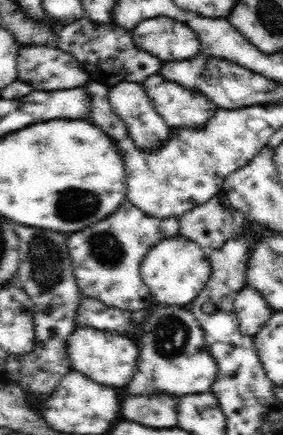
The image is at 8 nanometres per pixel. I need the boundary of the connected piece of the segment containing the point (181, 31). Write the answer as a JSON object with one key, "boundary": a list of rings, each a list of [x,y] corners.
{"boundary":[[[155,17],[130,31],[133,42],[164,61],[182,61],[199,53],[198,39],[188,25],[170,17]]]}

